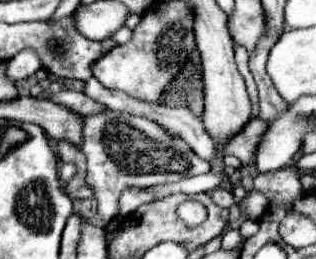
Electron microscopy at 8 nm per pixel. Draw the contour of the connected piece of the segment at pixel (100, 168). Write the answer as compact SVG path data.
M107 109L99 115L85 117L83 137L85 141L81 149L87 155L87 185L95 191L95 199L99 201L97 213L105 223L117 217L119 195L125 187L175 183L211 171L211 165L197 157L185 141L169 135L157 123L125 111Z

